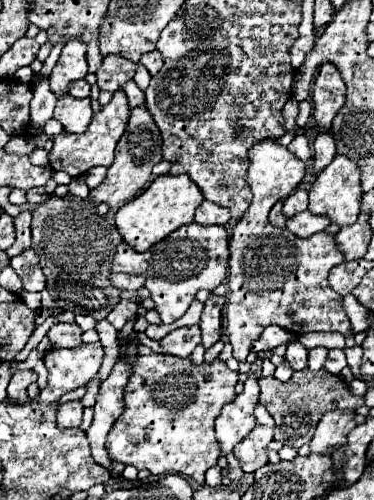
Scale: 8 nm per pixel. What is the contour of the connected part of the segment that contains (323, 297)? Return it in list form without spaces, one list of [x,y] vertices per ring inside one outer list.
[[[275,139],[259,141],[257,145],[249,149],[247,157],[249,157],[247,183],[251,185],[253,201],[247,213],[233,227],[233,233],[229,239],[229,251],[231,251],[229,255],[229,303],[225,311],[227,311],[227,339],[233,345],[233,357],[237,361],[245,361],[251,351],[251,343],[269,325],[279,325],[297,335],[311,333],[311,331],[337,331],[337,333],[349,335],[351,323],[341,305],[343,297],[335,293],[327,281],[331,267],[345,261],[343,253],[337,249],[335,235],[321,231],[317,235],[301,239],[301,237],[295,237],[293,233],[273,227],[267,219],[271,207],[277,201],[287,199],[297,189],[297,185],[301,183],[305,175],[305,163],[297,159],[287,147],[279,145]]]

